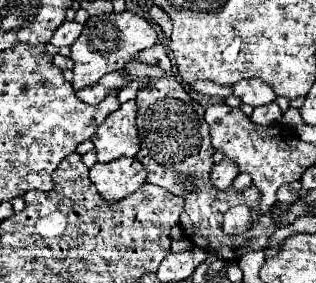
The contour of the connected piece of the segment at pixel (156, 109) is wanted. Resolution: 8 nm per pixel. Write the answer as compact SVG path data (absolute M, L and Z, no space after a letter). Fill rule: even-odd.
M156 43L150 49L144 49L138 55L138 61L146 61L150 65L158 65L168 71L168 77L154 79L152 87L140 89L138 97L136 97L136 103L138 103L136 125L138 125L138 133L140 133L140 141L142 141L136 159L148 171L146 183L160 185L166 191L170 191L172 195L184 197L186 205L180 215L180 227L182 227L184 235L200 249L204 249L212 255L218 255L224 261L240 261L246 253L262 251L264 247L268 247L268 239L280 227L278 221L274 219L274 211L276 209L286 211L290 207L290 203L276 203L276 205L272 205L272 209L268 213L256 215L254 227L250 231L246 231L242 235L226 235L222 231L224 213L234 205L248 205L248 207L252 207L254 213L258 213L260 191L252 185L242 191L228 187L228 191L222 193L210 183L210 173L214 167L214 161L212 161L214 149L212 149L210 135L208 135L208 123L204 121L204 107L200 103L196 103L186 93L186 89L176 81L176 77L172 73L172 63L170 63L162 43Z

